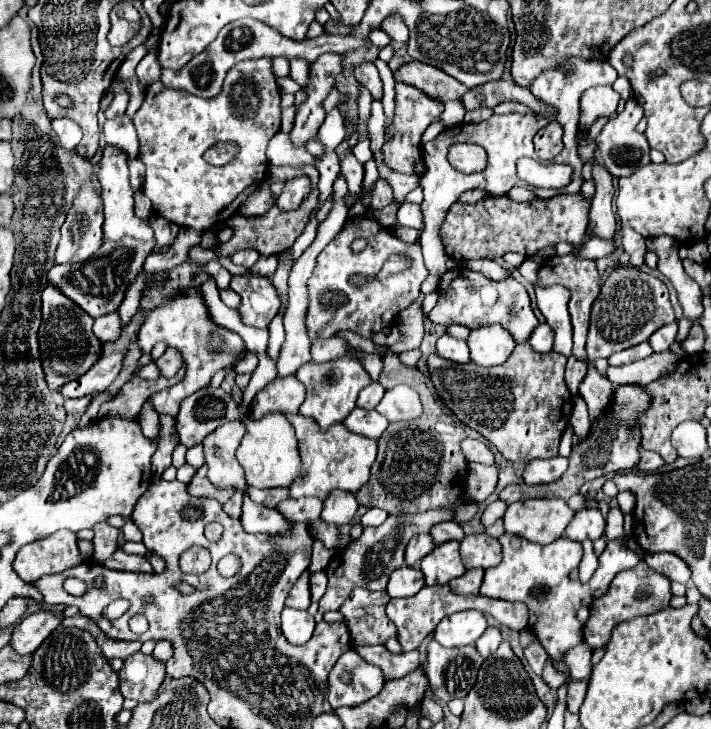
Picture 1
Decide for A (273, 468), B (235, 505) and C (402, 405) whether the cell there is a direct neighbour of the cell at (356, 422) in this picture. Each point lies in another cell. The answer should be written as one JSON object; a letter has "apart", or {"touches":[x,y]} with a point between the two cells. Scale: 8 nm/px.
{"A":"apart","B":"apart","C":{"touches":[382,415]}}

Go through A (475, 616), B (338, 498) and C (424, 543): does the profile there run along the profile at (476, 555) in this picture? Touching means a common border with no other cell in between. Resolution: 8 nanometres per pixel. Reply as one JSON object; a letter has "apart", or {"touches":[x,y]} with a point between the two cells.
{"A":"apart","B":"apart","C":"apart"}

